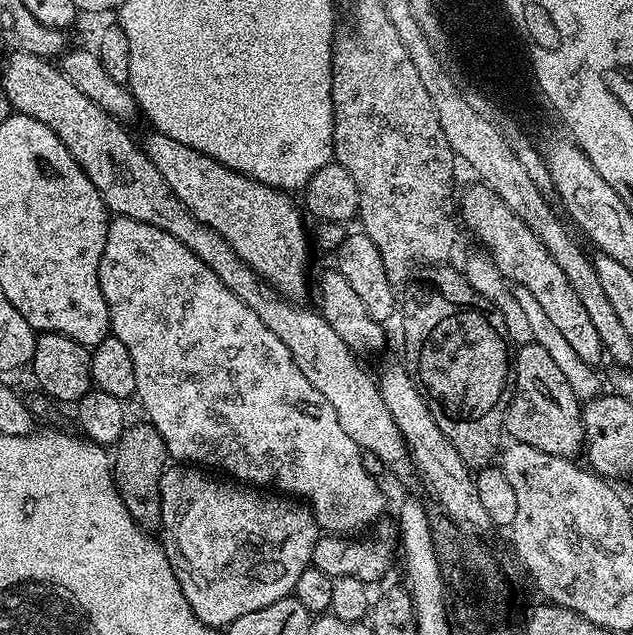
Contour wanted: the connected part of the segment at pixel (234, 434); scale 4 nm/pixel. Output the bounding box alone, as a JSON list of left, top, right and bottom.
[99,217,387,535]

